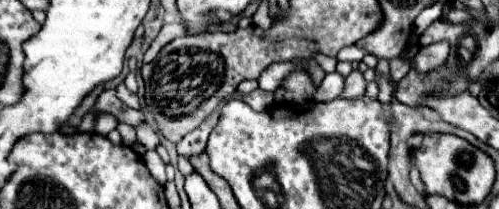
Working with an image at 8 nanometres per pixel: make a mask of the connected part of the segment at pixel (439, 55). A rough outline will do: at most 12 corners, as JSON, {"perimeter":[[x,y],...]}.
{"perimeter":[[446,40],[421,47],[414,68],[421,73],[438,69],[447,60]]}

